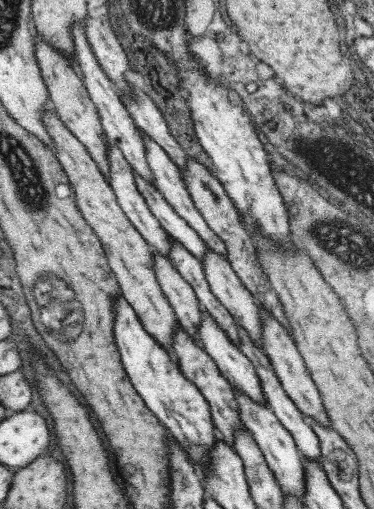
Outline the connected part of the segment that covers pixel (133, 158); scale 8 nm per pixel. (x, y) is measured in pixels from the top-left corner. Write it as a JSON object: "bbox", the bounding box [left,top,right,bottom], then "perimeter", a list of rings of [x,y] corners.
{"bbox":[72,22,154,185],"perimeter":[[[75,22],[72,25],[72,38],[74,43],[74,54],[77,56],[77,72],[86,87],[87,93],[90,95],[91,101],[97,108],[100,122],[106,137],[114,143],[125,156],[125,159],[130,163],[131,167],[136,169],[138,174],[141,174],[143,179],[154,185],[154,177],[151,168],[148,166],[148,159],[146,158],[146,149],[141,139],[138,128],[134,124],[131,114],[127,111],[125,104],[120,98],[119,91],[115,87],[109,76],[103,71],[91,46],[89,45],[88,39],[84,26],[79,22]]]}

